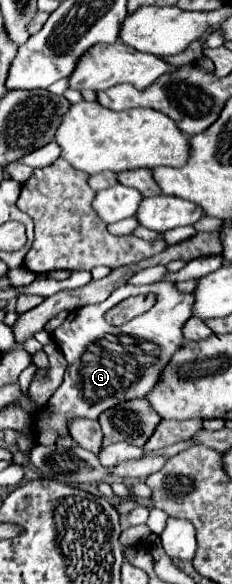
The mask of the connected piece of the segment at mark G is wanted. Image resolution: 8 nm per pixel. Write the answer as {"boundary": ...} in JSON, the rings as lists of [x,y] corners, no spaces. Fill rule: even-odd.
{"boundary":[[[151,283],[137,287],[123,285],[115,289],[103,303],[85,305],[69,313],[67,319],[53,331],[53,339],[67,359],[67,371],[63,383],[49,399],[53,409],[49,421],[41,417],[43,411],[39,411],[39,417],[33,417],[37,443],[53,445],[57,435],[67,433],[67,421],[71,417],[97,419],[101,411],[121,401],[145,397],[145,393],[153,389],[153,383],[157,383],[161,367],[165,367],[171,355],[183,345],[181,329],[191,317],[191,307],[191,293],[179,293],[173,283]],[[137,293],[153,293],[157,297],[155,305],[121,327],[113,327],[103,319],[107,309]]]}

